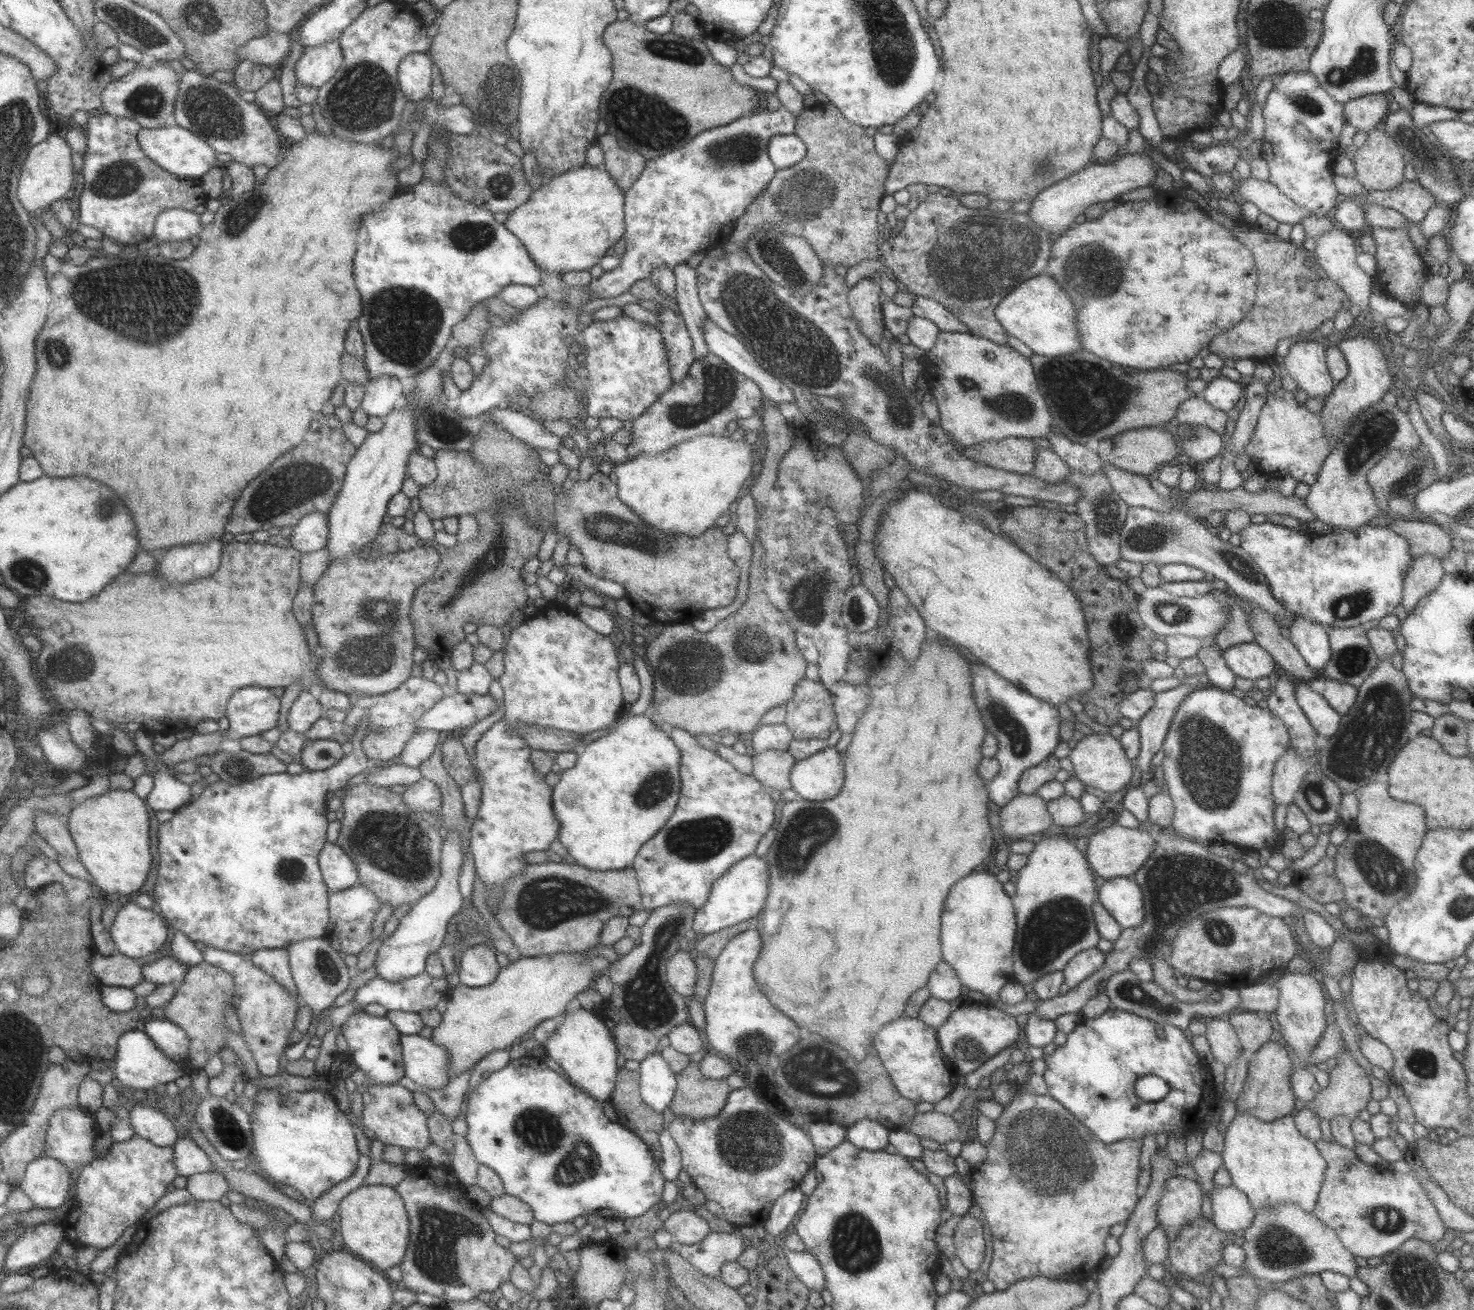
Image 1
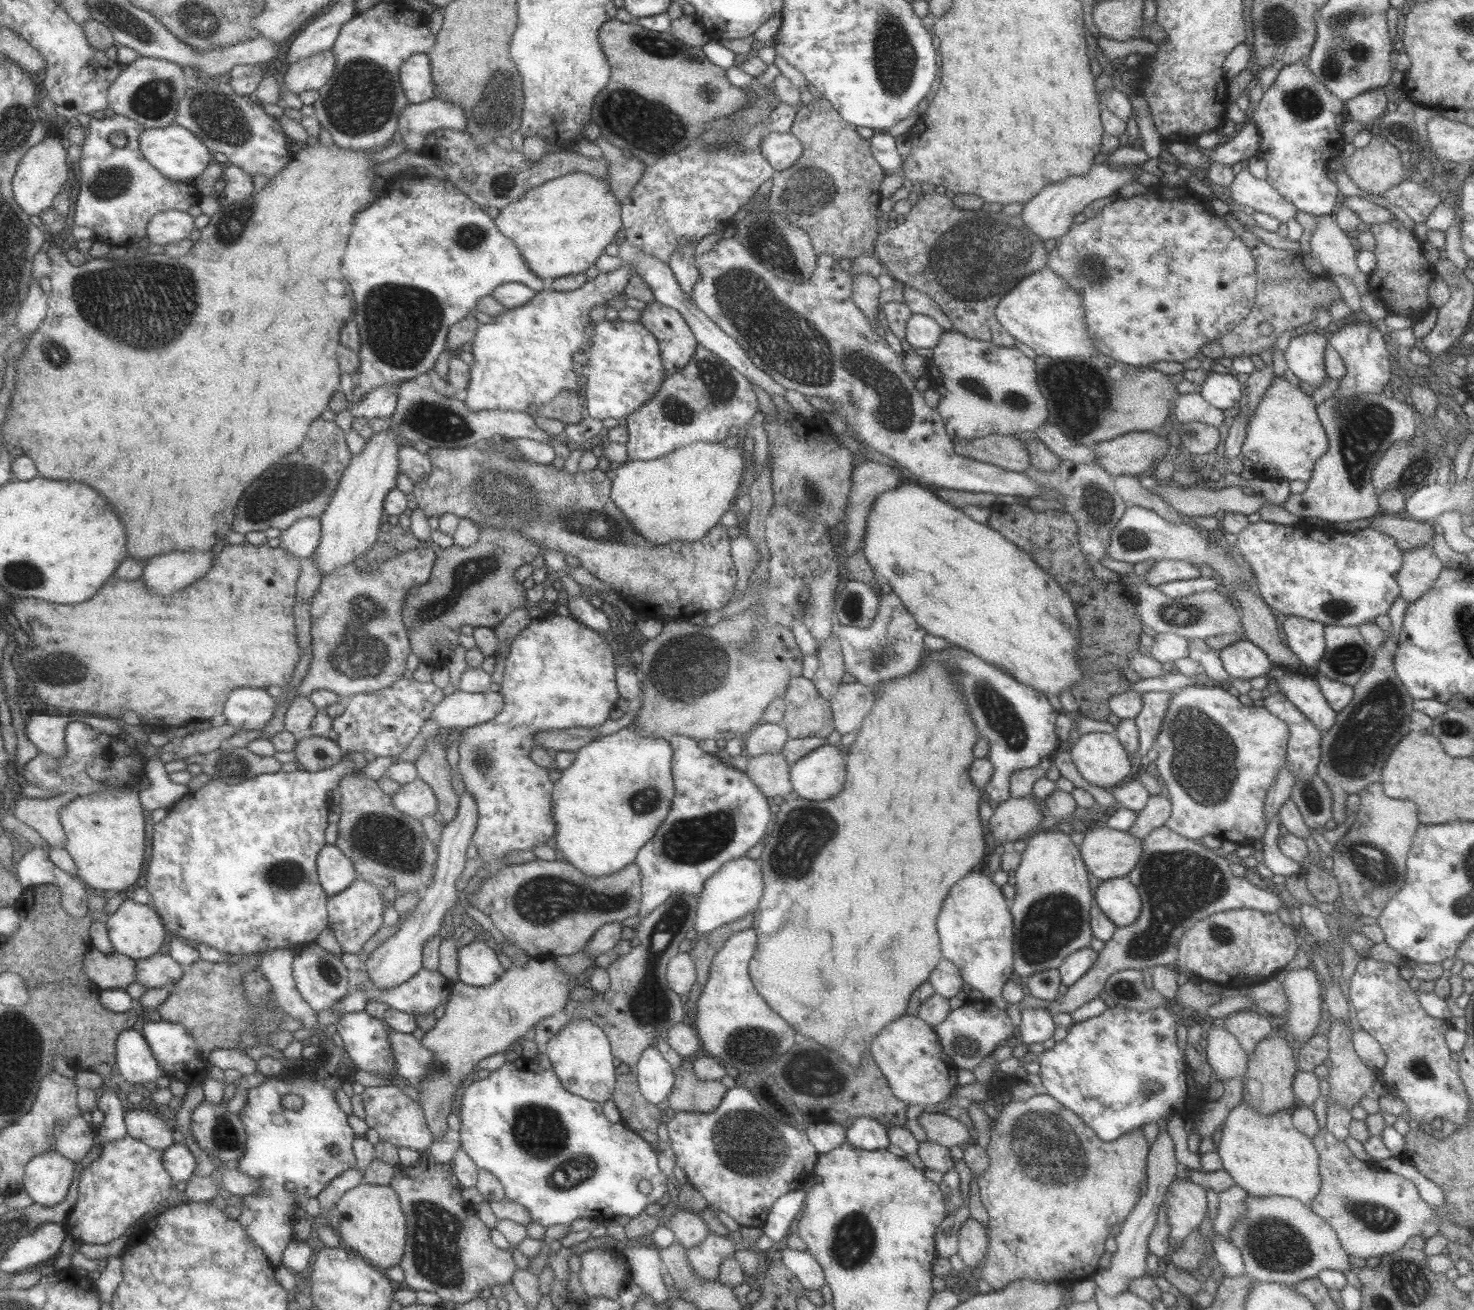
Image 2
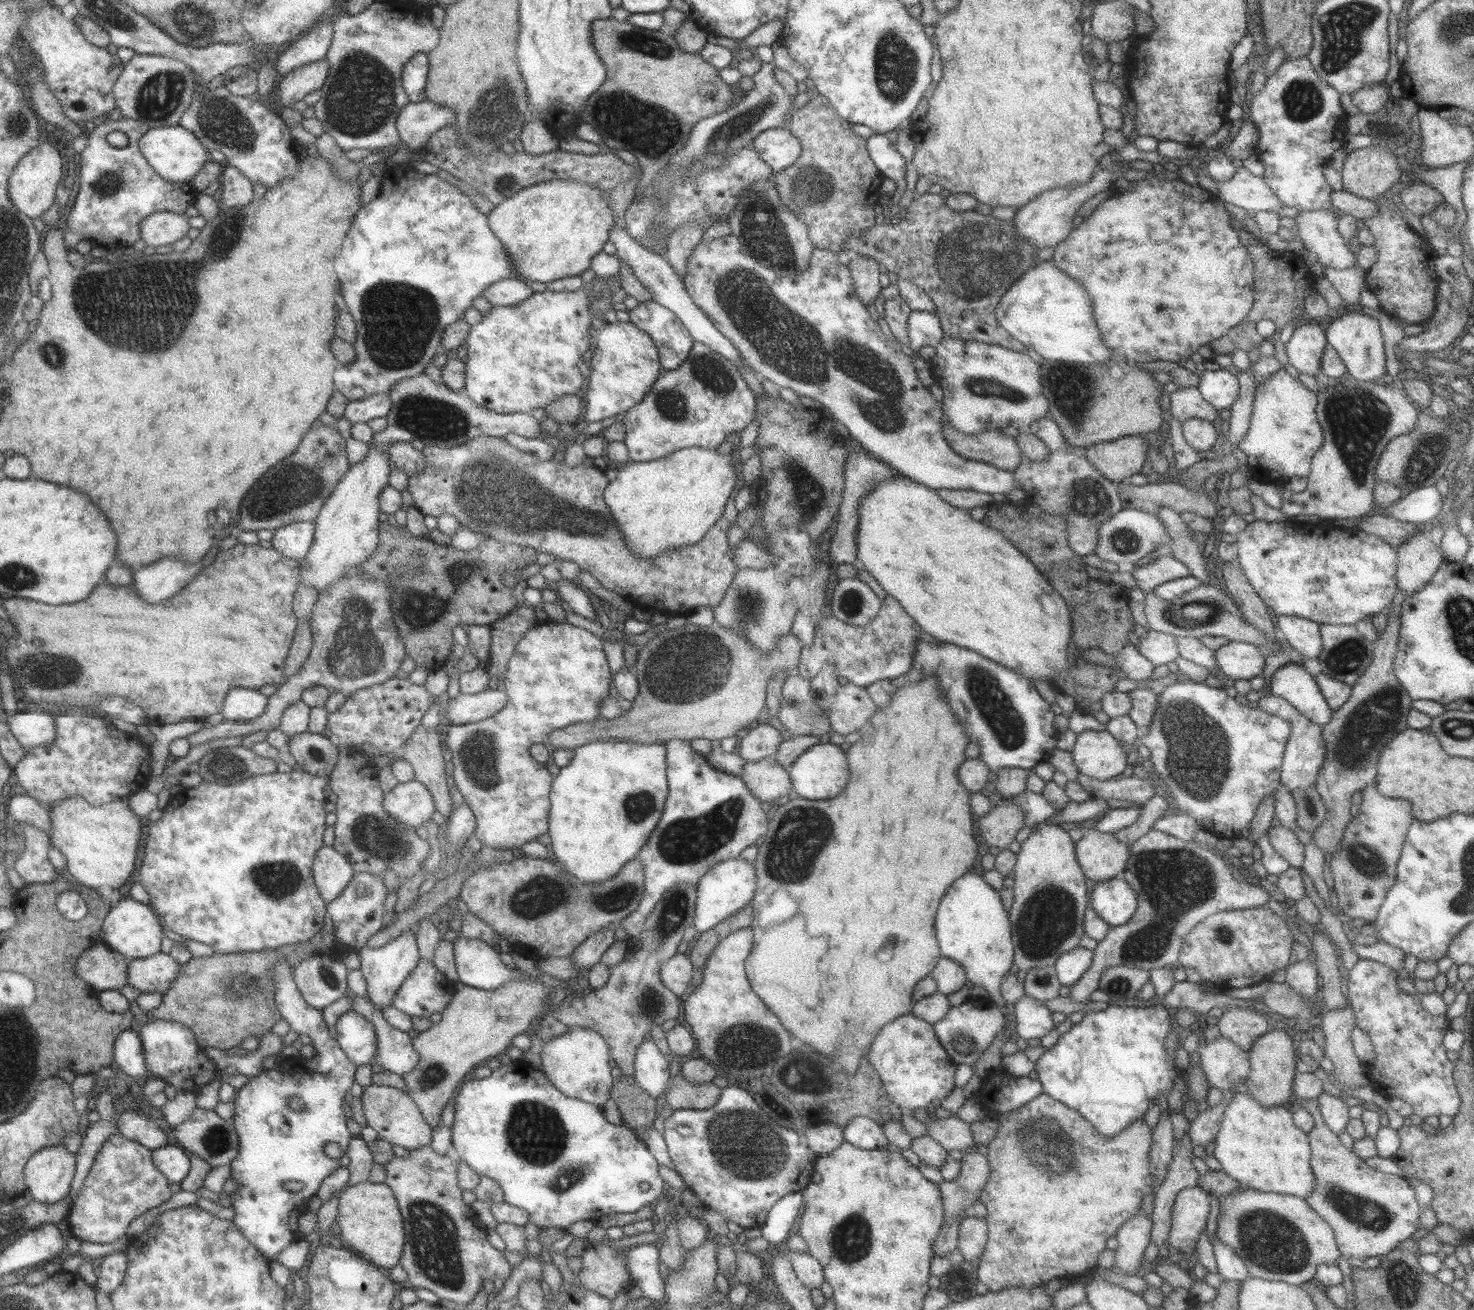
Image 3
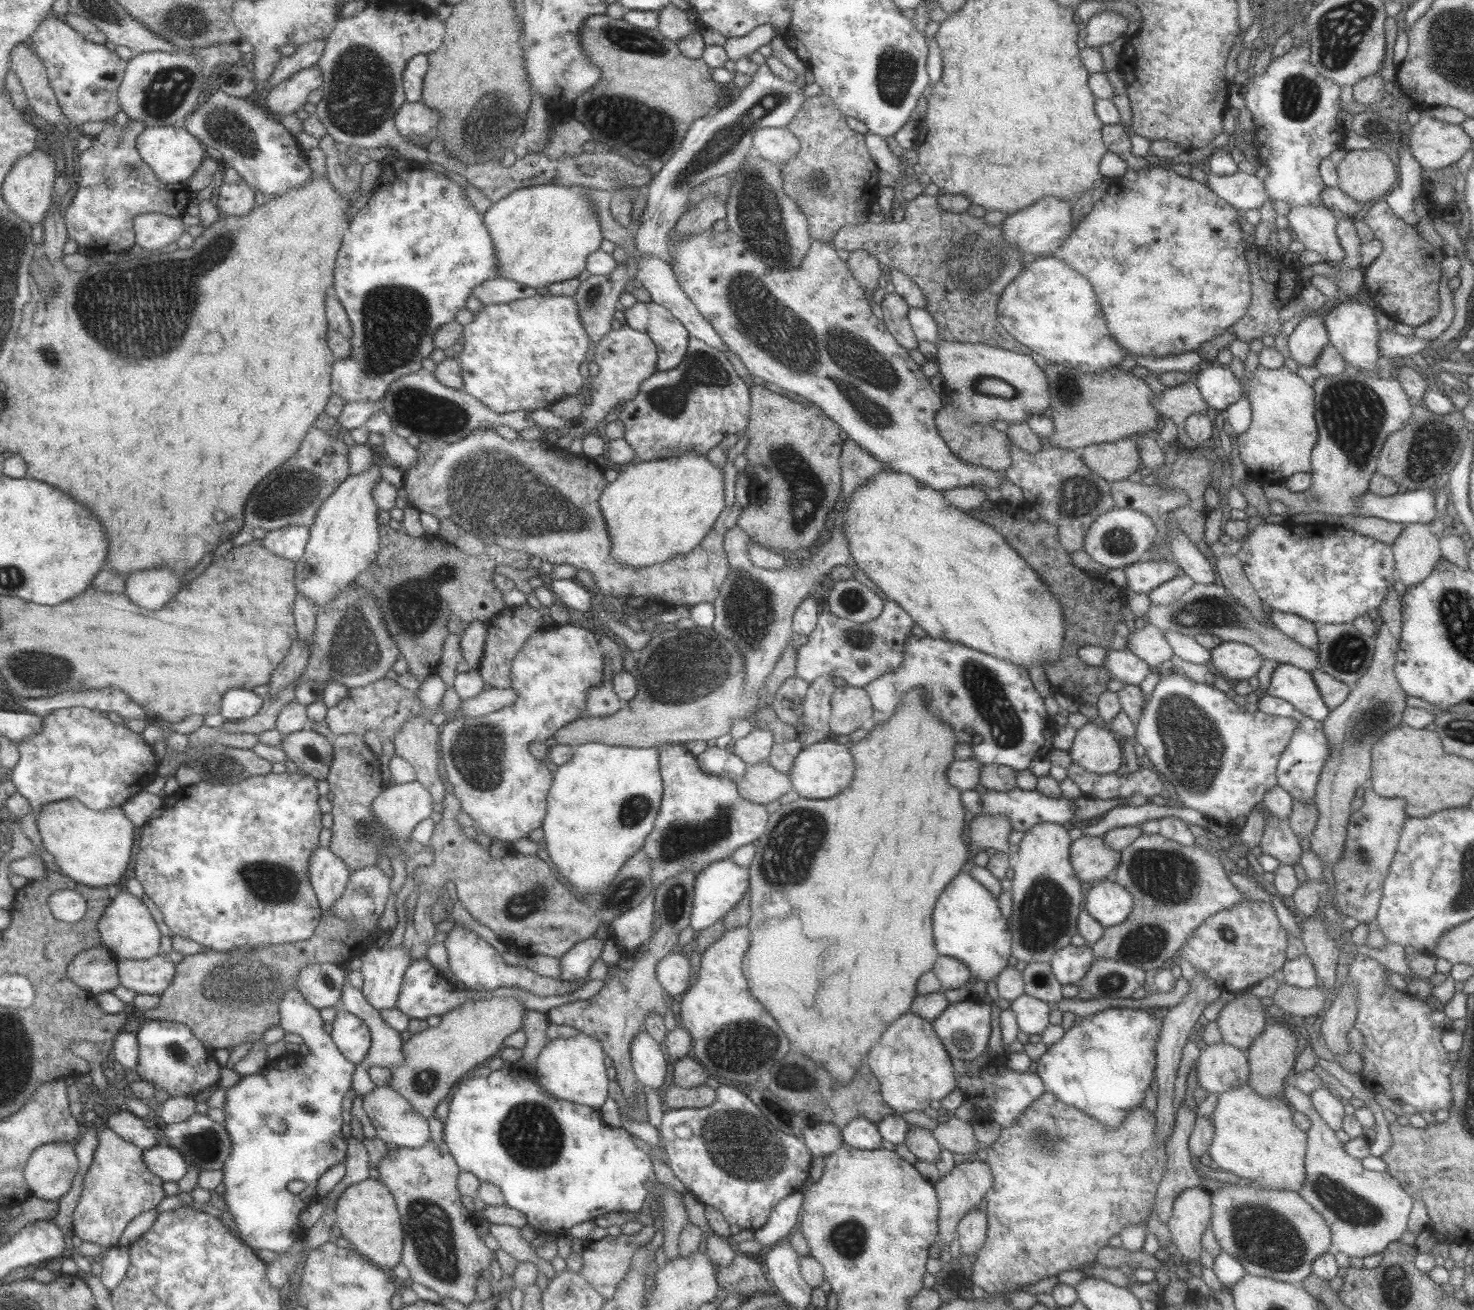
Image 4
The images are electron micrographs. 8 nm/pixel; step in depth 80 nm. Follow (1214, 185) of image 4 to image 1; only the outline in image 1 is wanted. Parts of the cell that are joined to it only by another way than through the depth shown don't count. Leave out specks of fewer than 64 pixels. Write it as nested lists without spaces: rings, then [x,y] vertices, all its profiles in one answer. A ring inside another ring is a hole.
[[[1254,177],[1242,179],[1235,186],[1238,196],[1245,202],[1255,204],[1260,212],[1289,225],[1301,224],[1302,220],[1312,215],[1308,209],[1296,204],[1271,182]]]

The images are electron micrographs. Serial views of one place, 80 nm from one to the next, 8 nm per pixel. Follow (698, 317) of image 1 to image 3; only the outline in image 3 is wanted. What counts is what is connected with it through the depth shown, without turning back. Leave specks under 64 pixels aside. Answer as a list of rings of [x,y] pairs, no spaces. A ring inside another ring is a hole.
[[[688,223],[674,229],[667,238],[666,260],[681,276],[685,275],[686,263],[691,250],[702,241],[705,228],[696,223]]]

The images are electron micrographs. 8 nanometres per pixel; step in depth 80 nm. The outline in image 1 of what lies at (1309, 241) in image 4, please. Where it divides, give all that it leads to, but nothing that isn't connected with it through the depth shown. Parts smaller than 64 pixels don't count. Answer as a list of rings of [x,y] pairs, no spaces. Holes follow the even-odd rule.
[[[1337,225],[1315,238],[1314,256],[1318,265],[1342,288],[1352,304],[1368,309],[1374,280],[1358,266],[1354,240]]]

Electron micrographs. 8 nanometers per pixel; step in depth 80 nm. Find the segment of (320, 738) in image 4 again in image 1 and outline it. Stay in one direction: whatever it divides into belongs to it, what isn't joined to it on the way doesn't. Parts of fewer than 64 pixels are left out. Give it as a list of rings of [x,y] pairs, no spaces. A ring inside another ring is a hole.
[[[312,739],[301,750],[297,761],[301,762],[308,771],[321,771],[333,767],[344,756],[342,745],[330,739]]]

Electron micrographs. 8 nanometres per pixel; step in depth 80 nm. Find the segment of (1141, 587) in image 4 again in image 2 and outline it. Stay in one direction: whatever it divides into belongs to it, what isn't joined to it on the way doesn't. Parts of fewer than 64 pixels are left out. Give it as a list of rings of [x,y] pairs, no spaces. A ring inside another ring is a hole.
[[[1166,559],[1154,564],[1152,570],[1146,574],[1146,584],[1157,588],[1160,584],[1166,582],[1200,577],[1199,568],[1190,564],[1190,562]]]

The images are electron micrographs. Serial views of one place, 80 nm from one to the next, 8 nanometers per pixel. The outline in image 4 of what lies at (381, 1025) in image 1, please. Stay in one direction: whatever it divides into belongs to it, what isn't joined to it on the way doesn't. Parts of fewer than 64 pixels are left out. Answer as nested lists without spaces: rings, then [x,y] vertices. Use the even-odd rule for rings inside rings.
[[[338,1006],[332,1022],[334,1042],[347,1060],[358,1065],[368,1055],[372,1046],[369,1026],[354,1013]]]

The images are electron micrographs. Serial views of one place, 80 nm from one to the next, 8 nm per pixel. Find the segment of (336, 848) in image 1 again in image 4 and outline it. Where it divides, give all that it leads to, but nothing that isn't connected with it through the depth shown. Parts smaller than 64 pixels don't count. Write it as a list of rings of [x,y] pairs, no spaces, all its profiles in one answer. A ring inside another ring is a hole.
[[[322,847],[314,851],[309,876],[323,910],[330,909],[341,898],[351,871],[332,849]]]

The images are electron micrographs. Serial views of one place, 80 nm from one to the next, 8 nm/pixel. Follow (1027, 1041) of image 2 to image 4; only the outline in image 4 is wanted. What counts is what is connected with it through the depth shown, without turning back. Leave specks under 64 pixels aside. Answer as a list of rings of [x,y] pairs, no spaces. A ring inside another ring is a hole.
[[[1024,993],[1011,1001],[1010,1009],[1014,1011],[1020,1032],[1027,1035],[1042,1035],[1050,1024],[1051,1005]]]

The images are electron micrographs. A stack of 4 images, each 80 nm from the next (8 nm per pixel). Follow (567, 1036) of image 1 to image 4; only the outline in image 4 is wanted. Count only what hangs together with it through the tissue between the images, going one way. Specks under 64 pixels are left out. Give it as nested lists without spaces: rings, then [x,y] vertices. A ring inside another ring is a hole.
[[[582,1032],[576,1037],[549,1040],[536,1064],[537,1080],[558,1099],[599,1110],[609,1098],[610,1081],[604,1064],[605,1055],[602,1043]]]

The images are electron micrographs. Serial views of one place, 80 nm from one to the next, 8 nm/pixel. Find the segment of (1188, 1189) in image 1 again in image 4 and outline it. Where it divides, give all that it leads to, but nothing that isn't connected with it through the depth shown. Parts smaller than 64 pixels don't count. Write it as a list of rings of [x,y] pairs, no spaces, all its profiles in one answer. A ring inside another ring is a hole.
[[[1201,1186],[1182,1192],[1174,1201],[1173,1213],[1167,1225],[1169,1226],[1176,1252],[1180,1252],[1184,1260],[1191,1265],[1198,1263],[1201,1257],[1203,1247],[1200,1244],[1200,1240],[1202,1240],[1204,1232],[1208,1230],[1211,1218],[1211,1192]]]

